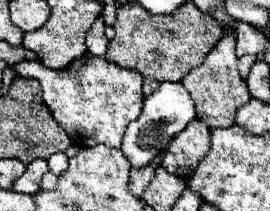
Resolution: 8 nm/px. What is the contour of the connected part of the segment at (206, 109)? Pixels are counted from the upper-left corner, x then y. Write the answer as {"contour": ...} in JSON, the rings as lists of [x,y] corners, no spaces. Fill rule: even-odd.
{"contour":[[[227,29],[223,39],[219,39],[219,43],[205,57],[205,63],[201,67],[195,67],[191,73],[187,73],[181,83],[185,85],[185,89],[191,93],[193,101],[195,101],[199,121],[203,121],[209,129],[231,127],[235,121],[235,111],[251,99],[249,89],[243,83],[239,69],[237,69],[235,31]]]}

